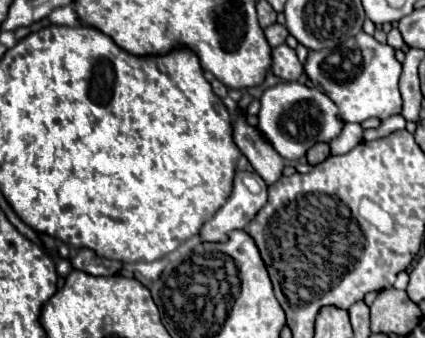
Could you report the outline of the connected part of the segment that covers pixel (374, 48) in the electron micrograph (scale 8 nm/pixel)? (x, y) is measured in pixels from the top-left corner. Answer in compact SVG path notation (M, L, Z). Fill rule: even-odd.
M365 32L333 50L309 50L303 68L315 88L325 92L335 102L337 118L345 124L361 124L367 118L385 120L393 114L401 114L401 94L397 86L401 76L401 62L397 62L395 50L389 44L379 44Z

